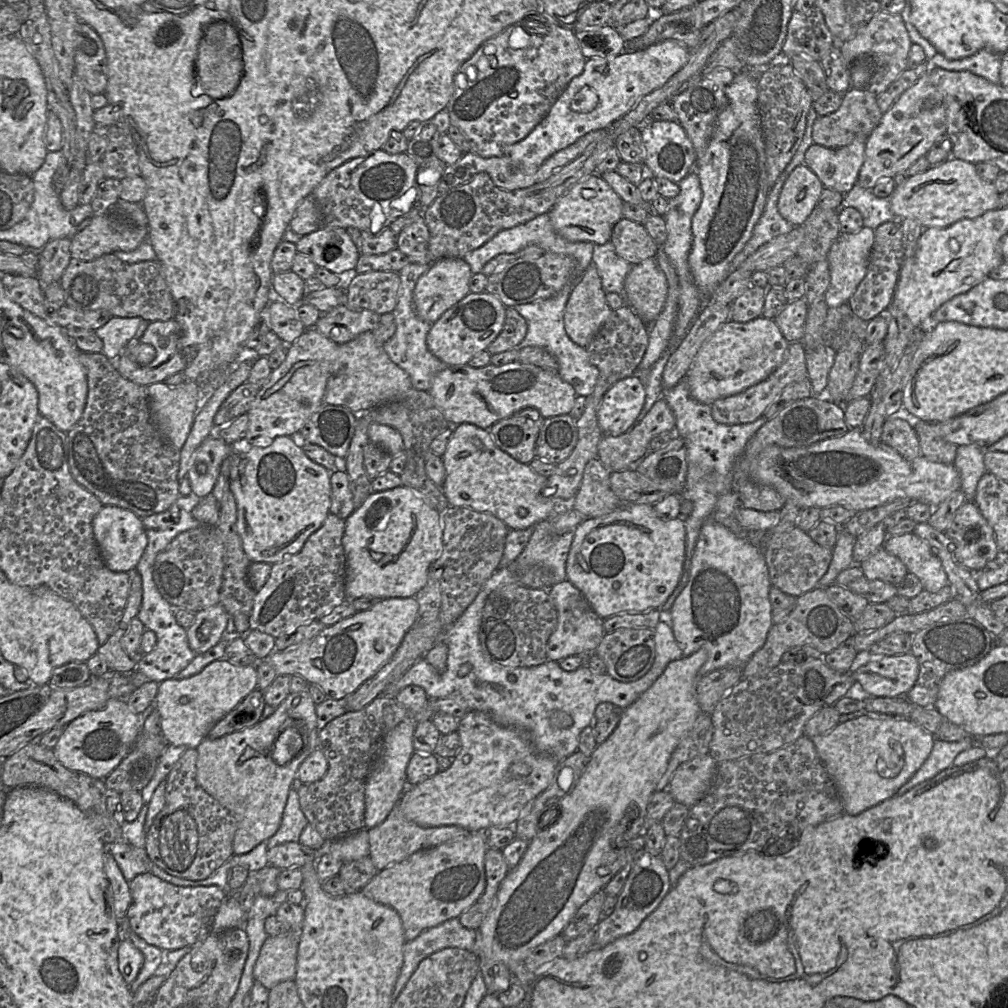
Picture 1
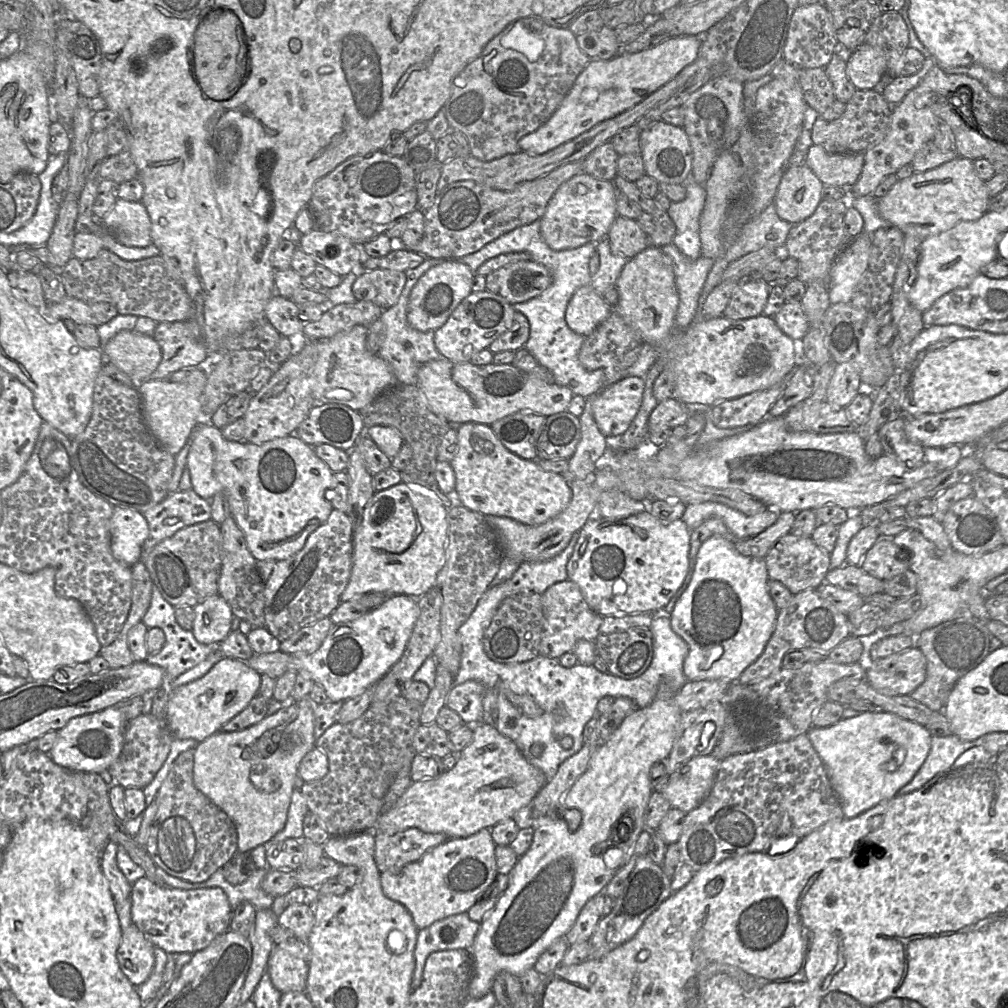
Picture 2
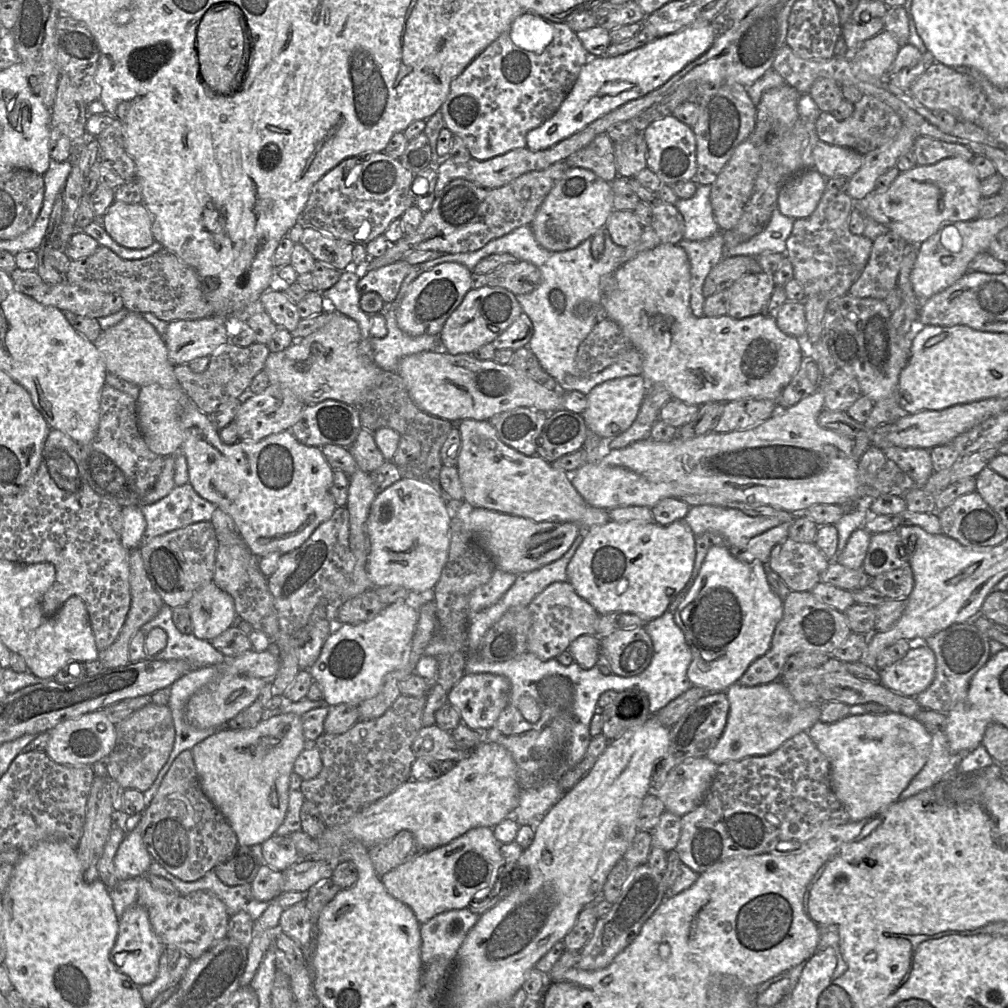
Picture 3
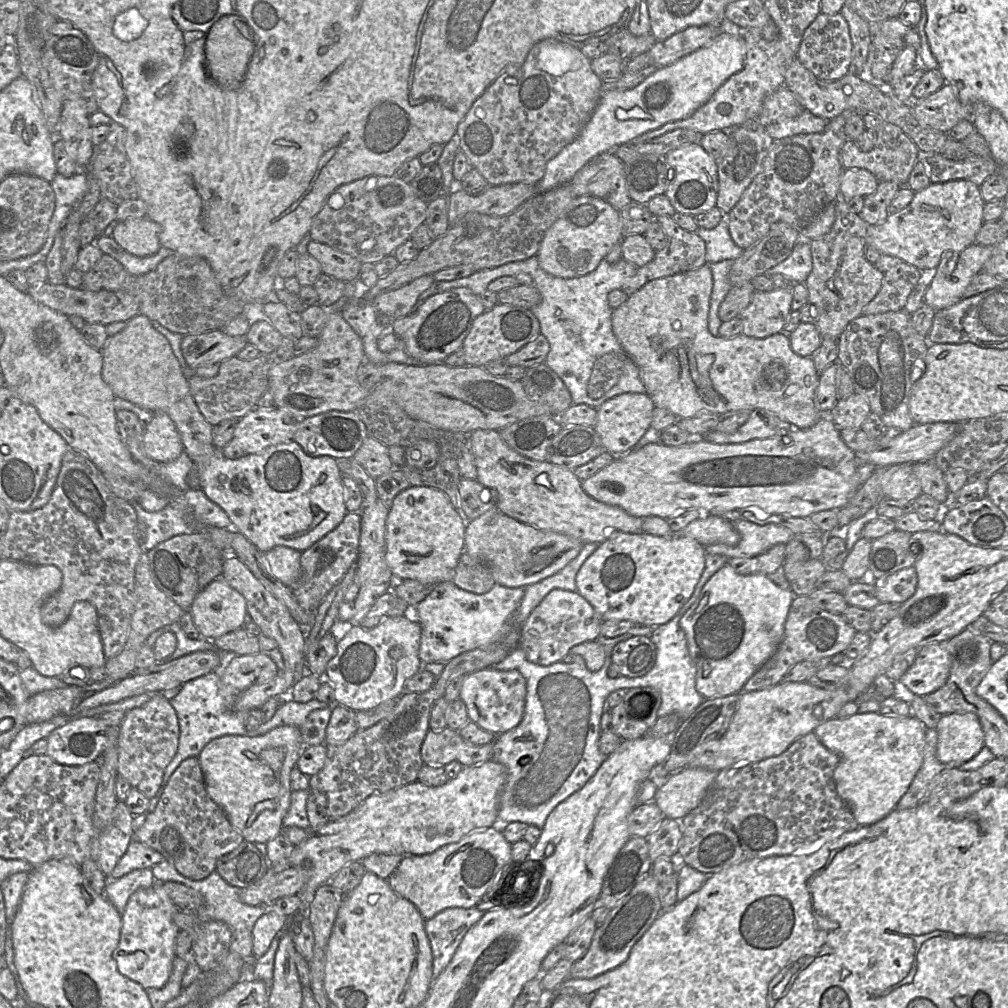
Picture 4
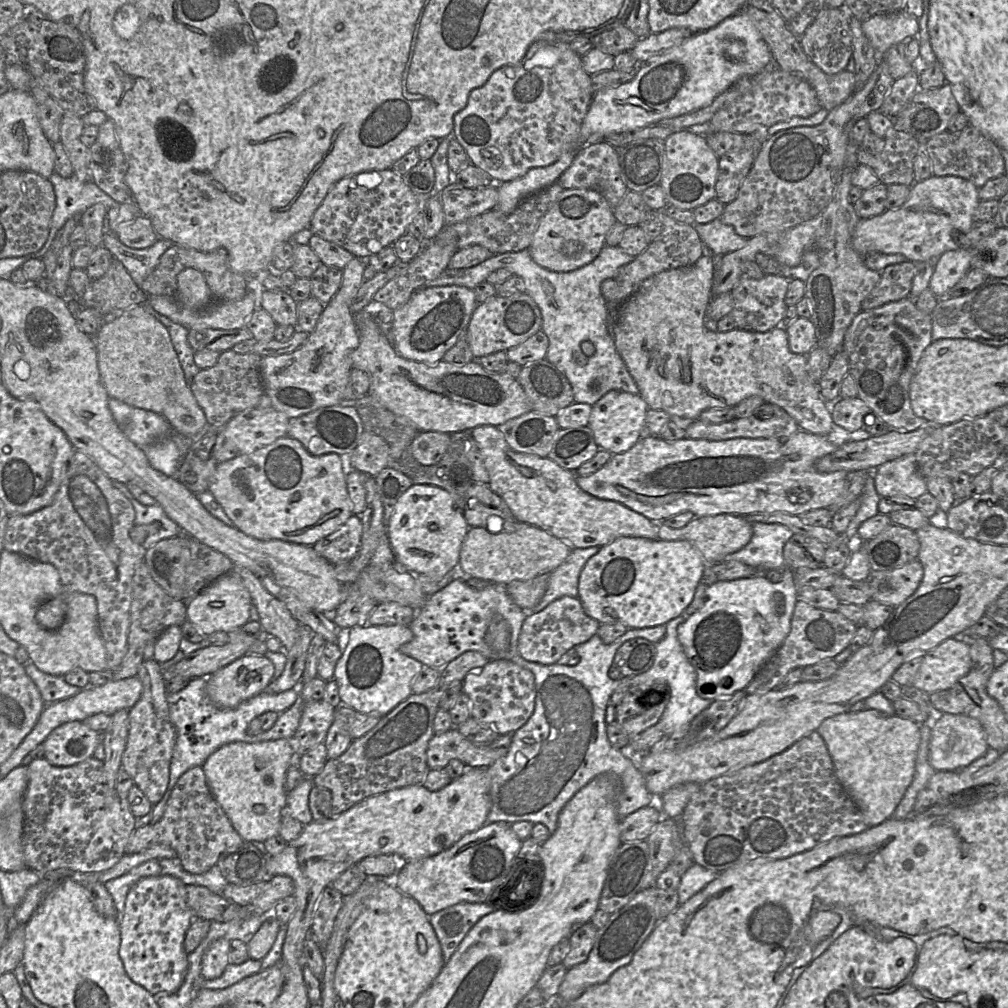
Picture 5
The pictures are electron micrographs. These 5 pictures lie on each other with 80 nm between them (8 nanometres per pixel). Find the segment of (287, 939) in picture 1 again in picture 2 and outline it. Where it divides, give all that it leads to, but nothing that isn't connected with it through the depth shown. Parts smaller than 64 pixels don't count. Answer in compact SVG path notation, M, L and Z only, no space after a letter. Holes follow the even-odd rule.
M275 945L267 961L266 972L274 987L280 992L305 992L308 962L288 950Z

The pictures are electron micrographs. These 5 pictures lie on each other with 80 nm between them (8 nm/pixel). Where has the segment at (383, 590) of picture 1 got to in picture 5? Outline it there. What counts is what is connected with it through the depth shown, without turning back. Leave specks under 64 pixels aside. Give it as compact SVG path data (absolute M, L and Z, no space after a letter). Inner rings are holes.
M412 484L395 505L387 522L387 537L397 566L415 575L443 576L458 570L461 546L469 528L462 510L446 490Z

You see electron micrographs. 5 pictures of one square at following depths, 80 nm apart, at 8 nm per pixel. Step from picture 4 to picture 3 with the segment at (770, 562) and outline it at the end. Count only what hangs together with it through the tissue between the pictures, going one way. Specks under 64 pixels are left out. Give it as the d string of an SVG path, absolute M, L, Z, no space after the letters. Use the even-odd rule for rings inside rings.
M781 522L776 527L750 539L743 548L728 548L731 554L741 562L761 562L766 565L773 547L789 538L790 526L789 522Z

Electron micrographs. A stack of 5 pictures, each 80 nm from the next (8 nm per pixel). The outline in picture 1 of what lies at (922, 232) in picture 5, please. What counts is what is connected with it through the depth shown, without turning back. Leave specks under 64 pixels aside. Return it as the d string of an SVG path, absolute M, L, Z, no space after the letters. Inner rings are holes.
M951 156L945 162L931 166L927 170L909 177L905 183L896 185L889 200L892 212L899 220L911 218L918 221L923 228L945 228L959 220L973 219L989 210L997 209L999 195L993 182L983 180L978 175L975 164Z

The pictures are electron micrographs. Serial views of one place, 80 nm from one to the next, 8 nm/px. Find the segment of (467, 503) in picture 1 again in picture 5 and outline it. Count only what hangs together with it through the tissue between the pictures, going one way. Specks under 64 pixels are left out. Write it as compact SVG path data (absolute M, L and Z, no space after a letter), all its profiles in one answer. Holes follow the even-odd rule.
M482 425L475 427L472 429L472 438L476 441L477 446L479 448L480 454L482 456L482 460L484 463L484 466L489 474L489 482L488 485L490 489L498 494L508 505L510 508L511 512L513 513L514 517L522 523L528 523L530 525L537 526L552 535L556 536L557 538L565 541L568 543L572 548L587 548L591 546L599 546L602 547L608 543L611 543L615 539L623 536L629 536L629 537L644 537L644 538L649 538L649 539L659 539L658 537L658 532L659 532L659 523L654 522L642 514L635 512L628 507L624 506L623 504L612 501L612 500L604 500L597 498L593 495L588 494L584 490L582 490L579 485L576 482L576 473L572 472L570 470L567 470L565 468L562 468L559 466L557 463L549 459L548 457L539 457L536 455L531 455L531 454L525 454L525 453L520 453L514 451L507 441L505 440L504 435L500 432L500 430L496 426L492 425Z

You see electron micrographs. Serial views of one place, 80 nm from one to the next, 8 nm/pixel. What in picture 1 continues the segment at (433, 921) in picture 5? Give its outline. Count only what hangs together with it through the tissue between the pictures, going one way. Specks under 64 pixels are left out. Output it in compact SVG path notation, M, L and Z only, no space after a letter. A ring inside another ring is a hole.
M458 918L447 920L429 928L403 947L403 965L395 984L393 999L401 993L421 961L448 947L474 951L477 931L464 927Z

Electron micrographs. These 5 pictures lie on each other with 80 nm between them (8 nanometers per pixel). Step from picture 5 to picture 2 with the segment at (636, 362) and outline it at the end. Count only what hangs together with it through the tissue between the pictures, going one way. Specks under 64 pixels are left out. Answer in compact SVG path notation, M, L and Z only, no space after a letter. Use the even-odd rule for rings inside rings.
M649 246L624 265L616 282L619 298L613 307L641 336L644 343L658 350L663 369L672 369L674 397L685 404L713 406L717 402L766 390L783 381L796 368L799 360L798 342L777 326L773 317L758 315L747 319L731 320L725 316L697 319L684 330L675 330L679 295L670 259L658 246Z

